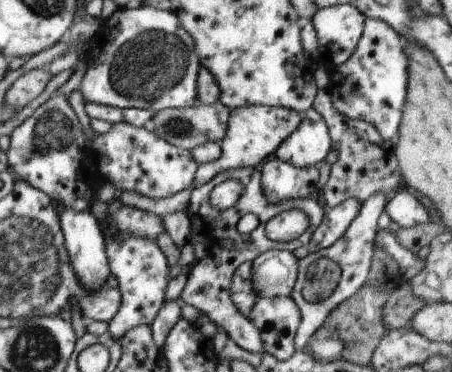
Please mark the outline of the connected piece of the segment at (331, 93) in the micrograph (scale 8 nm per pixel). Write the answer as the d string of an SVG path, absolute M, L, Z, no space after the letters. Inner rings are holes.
M365 18L365 26L357 49L342 67L328 69L328 83L324 87L331 105L345 117L370 123L383 140L397 139L401 109L405 103L409 74L398 32L383 20Z

